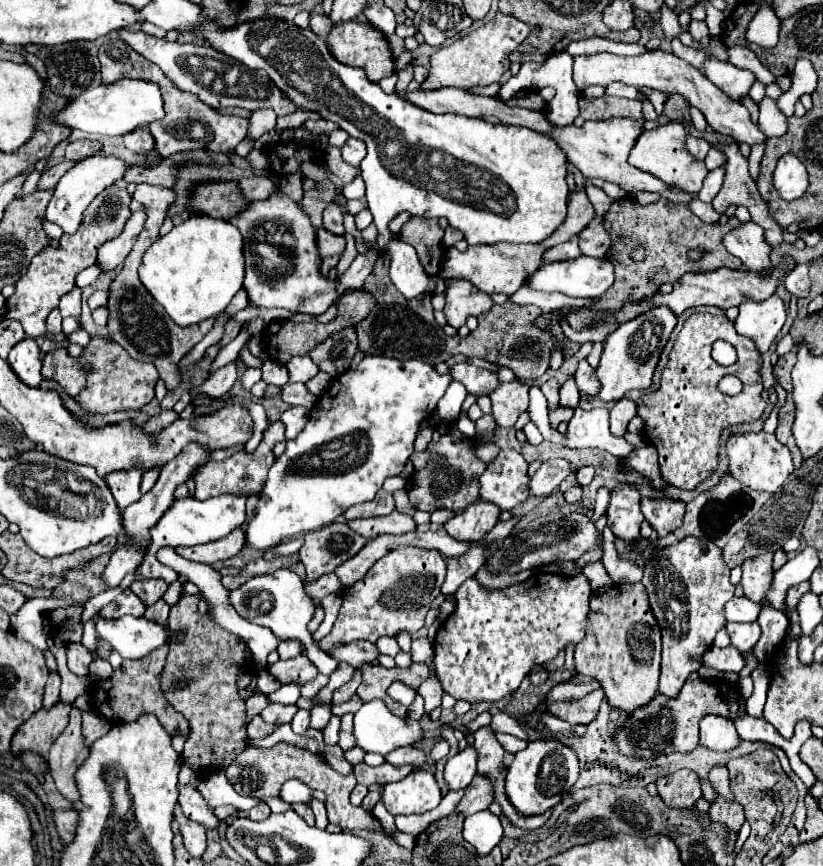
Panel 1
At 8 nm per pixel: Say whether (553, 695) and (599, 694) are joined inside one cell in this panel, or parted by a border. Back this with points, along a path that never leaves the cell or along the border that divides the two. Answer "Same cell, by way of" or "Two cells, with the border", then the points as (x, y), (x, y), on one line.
Two cells, with the border (546, 707), (557, 701), (577, 701), (577, 699), (585, 697), (587, 693), (591, 693), (591, 691), (601, 687)

